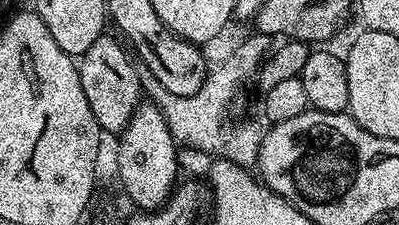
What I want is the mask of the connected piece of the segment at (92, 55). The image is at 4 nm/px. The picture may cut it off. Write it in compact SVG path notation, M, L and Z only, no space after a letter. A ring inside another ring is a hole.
M104 35L100 39L96 39L96 43L92 43L92 47L88 47L88 51L84 51L84 55L77 62L77 67L80 75L80 87L84 87L88 107L92 107L92 115L96 115L99 129L107 134L118 135L138 110L144 92L139 77L139 66L132 60L127 46L117 36L114 37Z

